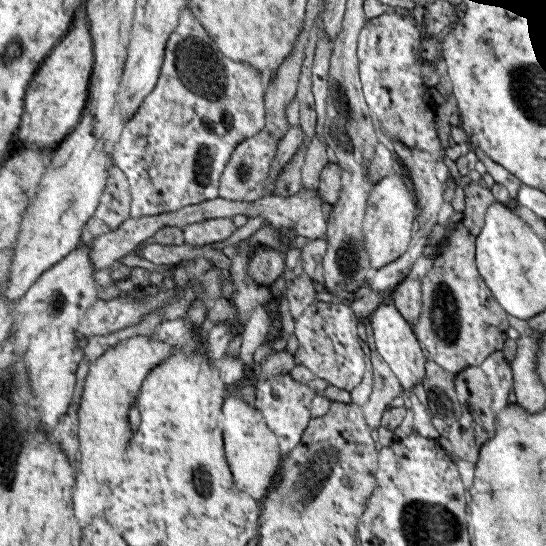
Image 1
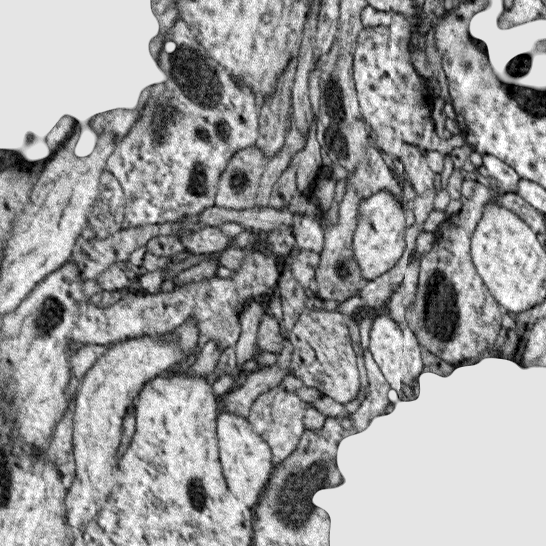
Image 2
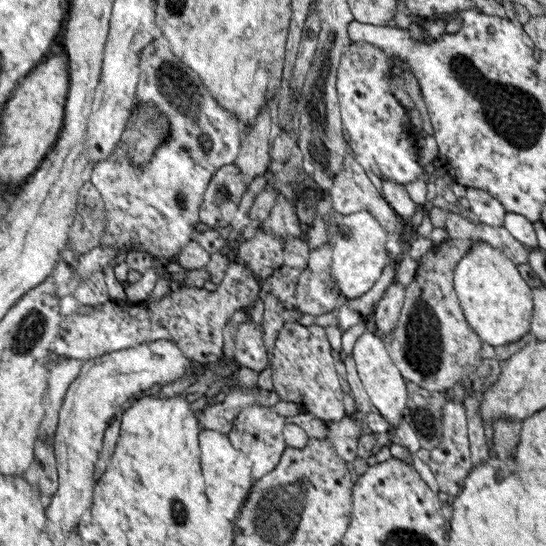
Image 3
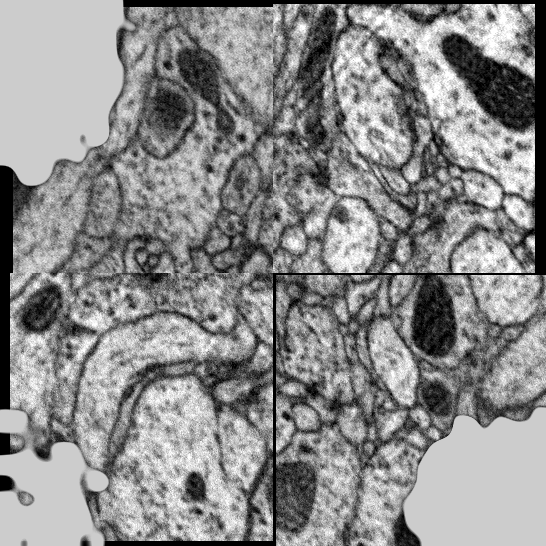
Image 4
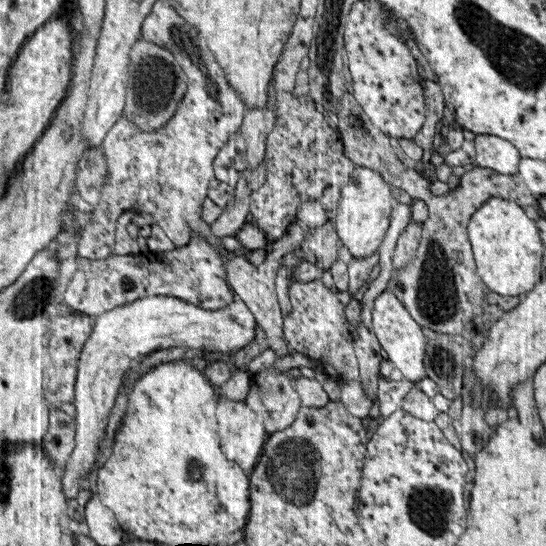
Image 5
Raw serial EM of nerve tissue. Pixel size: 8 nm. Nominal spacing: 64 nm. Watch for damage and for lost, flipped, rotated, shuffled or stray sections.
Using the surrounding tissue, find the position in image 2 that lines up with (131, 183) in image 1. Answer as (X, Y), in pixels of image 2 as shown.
(131, 192)

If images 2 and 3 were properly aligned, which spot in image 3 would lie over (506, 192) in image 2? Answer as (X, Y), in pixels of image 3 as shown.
(494, 224)

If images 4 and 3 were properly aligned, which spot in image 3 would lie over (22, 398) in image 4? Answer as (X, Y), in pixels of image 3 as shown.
(0, 425)

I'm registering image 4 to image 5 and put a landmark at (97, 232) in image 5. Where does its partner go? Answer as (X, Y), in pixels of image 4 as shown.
(101, 260)

